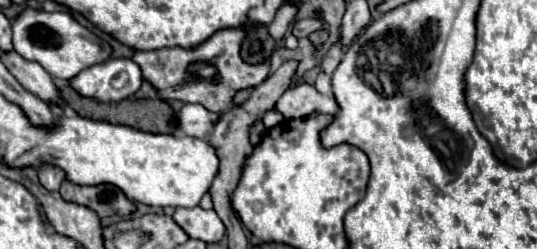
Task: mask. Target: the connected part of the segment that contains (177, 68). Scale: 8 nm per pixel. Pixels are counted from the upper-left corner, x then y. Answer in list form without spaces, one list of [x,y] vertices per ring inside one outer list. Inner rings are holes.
[[[228,28],[228,30],[218,30],[212,34],[204,44],[196,48],[162,48],[162,50],[148,50],[148,52],[136,52],[134,62],[142,68],[144,78],[158,90],[158,96],[162,100],[180,100],[180,102],[190,102],[190,104],[202,104],[210,112],[222,112],[226,110],[234,94],[244,88],[254,88],[260,82],[266,80],[270,62],[264,64],[250,64],[240,56],[240,44],[244,40],[244,30],[242,28]],[[196,62],[206,62],[216,68],[216,76],[212,80],[202,78],[198,74],[192,74],[188,70],[190,64]]]

